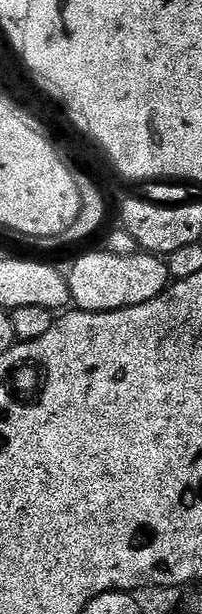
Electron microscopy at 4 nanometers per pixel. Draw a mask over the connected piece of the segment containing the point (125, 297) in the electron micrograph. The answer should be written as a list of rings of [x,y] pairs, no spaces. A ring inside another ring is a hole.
[[[106,250],[87,252],[76,258],[66,278],[71,291],[71,304],[81,312],[112,312],[141,306],[141,302],[153,302],[153,298],[160,296],[172,283],[166,259],[142,250],[129,258],[109,254]]]

